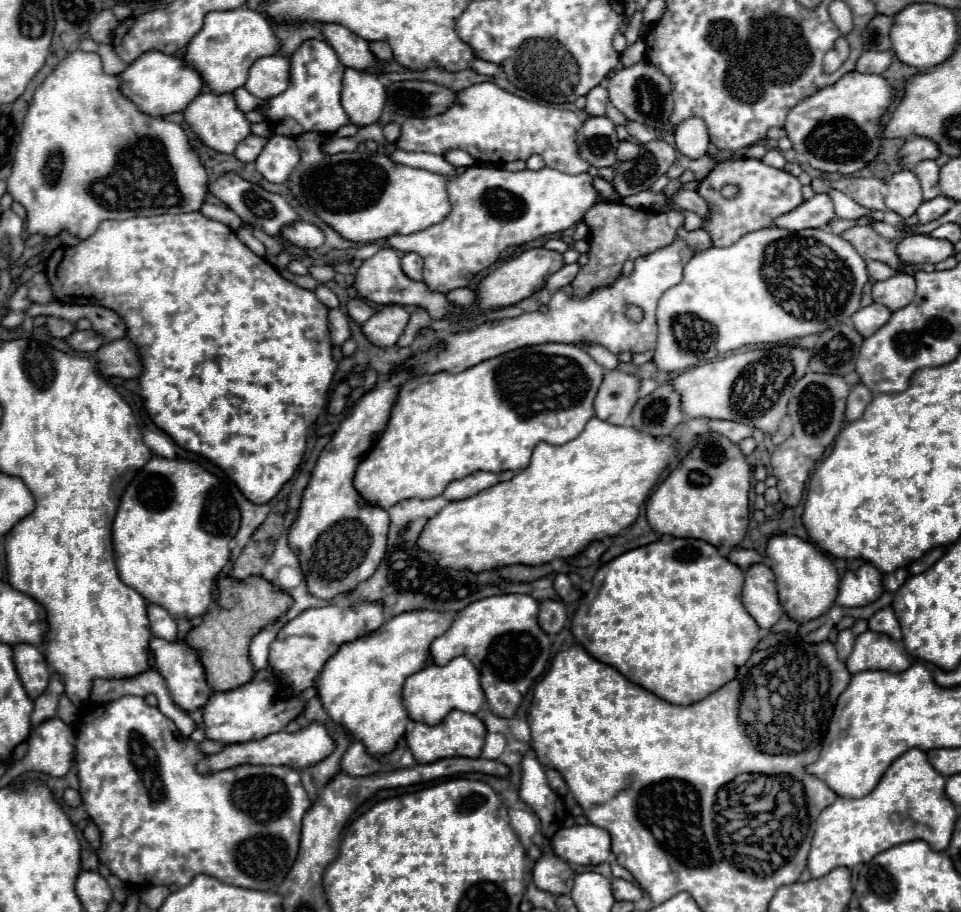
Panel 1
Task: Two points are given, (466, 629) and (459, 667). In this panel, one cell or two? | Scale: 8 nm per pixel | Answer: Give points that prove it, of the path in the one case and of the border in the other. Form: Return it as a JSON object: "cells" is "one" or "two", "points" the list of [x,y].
{"cells":"two","points":[[432,663],[436,664],[436,666],[445,666],[450,660],[458,656],[467,656],[468,660],[472,661],[473,667],[480,671],[481,685]]}

